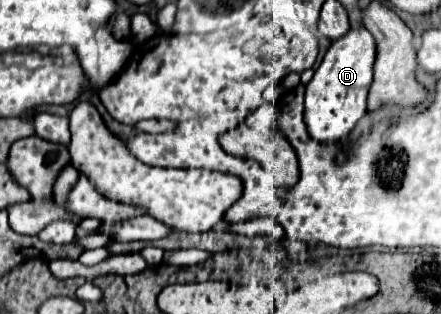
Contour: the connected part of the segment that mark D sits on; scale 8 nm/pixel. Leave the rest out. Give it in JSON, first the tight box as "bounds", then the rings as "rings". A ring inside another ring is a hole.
{"bounds":[305,30,375,144],"rings":[[[349,30],[343,38],[335,40],[321,66],[313,74],[305,90],[305,124],[311,128],[311,138],[319,144],[335,144],[349,136],[359,118],[365,114],[367,92],[373,82],[375,40],[369,30]]]}

